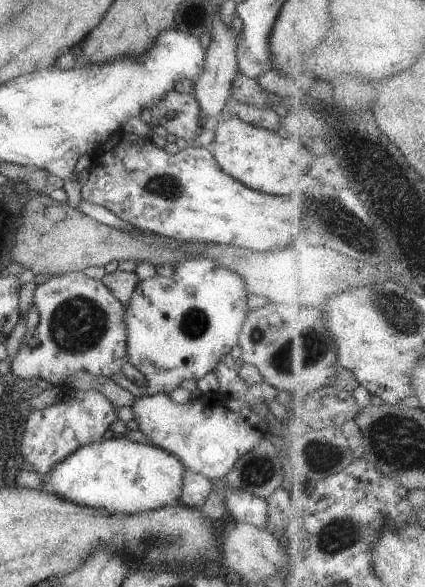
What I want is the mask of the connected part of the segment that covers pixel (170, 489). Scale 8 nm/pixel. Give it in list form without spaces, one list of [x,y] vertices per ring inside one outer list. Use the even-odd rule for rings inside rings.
[[[119,435],[109,438],[109,440],[100,439],[96,442],[89,442],[89,444],[83,444],[83,446],[75,448],[71,454],[67,454],[63,460],[59,460],[47,474],[41,475],[40,490],[47,492],[47,494],[51,496],[59,496],[59,500],[67,500],[67,502],[77,504],[77,506],[81,504],[81,506],[85,506],[85,508],[93,508],[93,510],[96,511],[113,512],[113,514],[135,514],[137,512],[153,511],[176,502],[177,498],[179,498],[179,494],[181,494],[181,480],[183,480],[184,470],[182,463],[176,459],[175,456],[172,456],[166,451],[155,448],[155,446],[152,446],[150,443],[131,442],[124,435]]]

